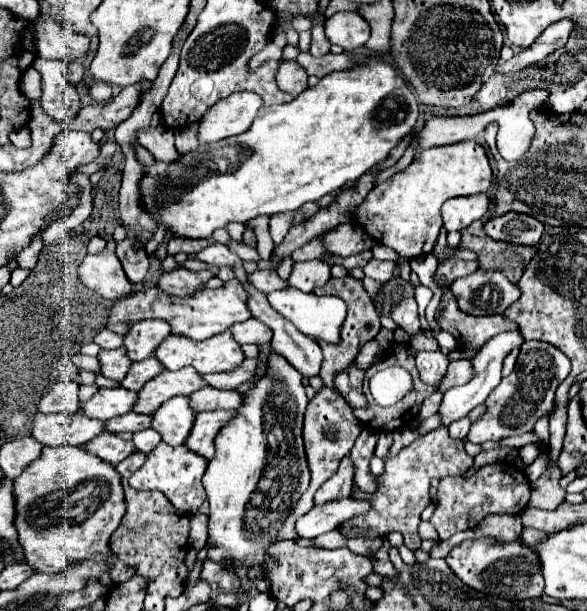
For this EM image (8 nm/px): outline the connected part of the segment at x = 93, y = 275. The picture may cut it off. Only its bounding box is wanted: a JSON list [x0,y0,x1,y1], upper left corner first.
[79,240,133,300]

